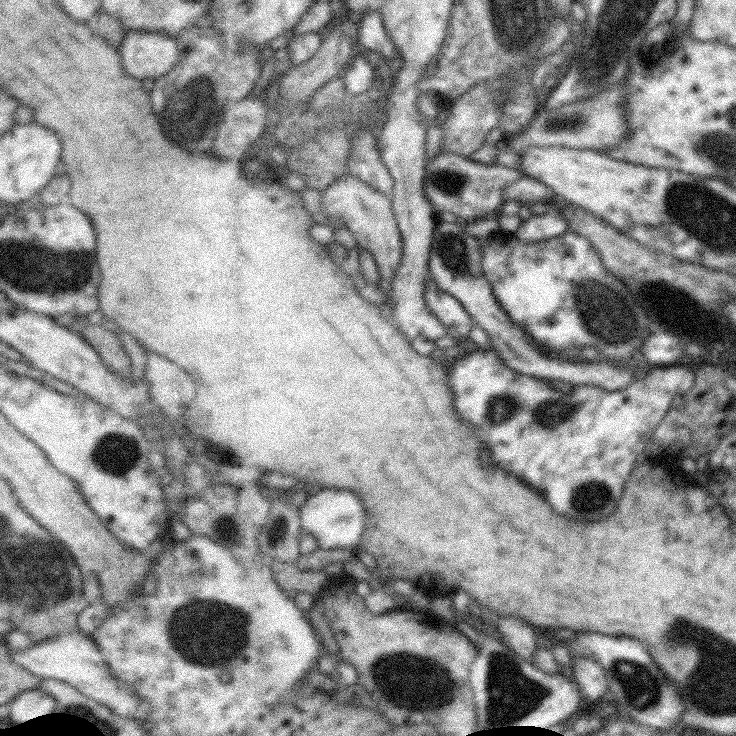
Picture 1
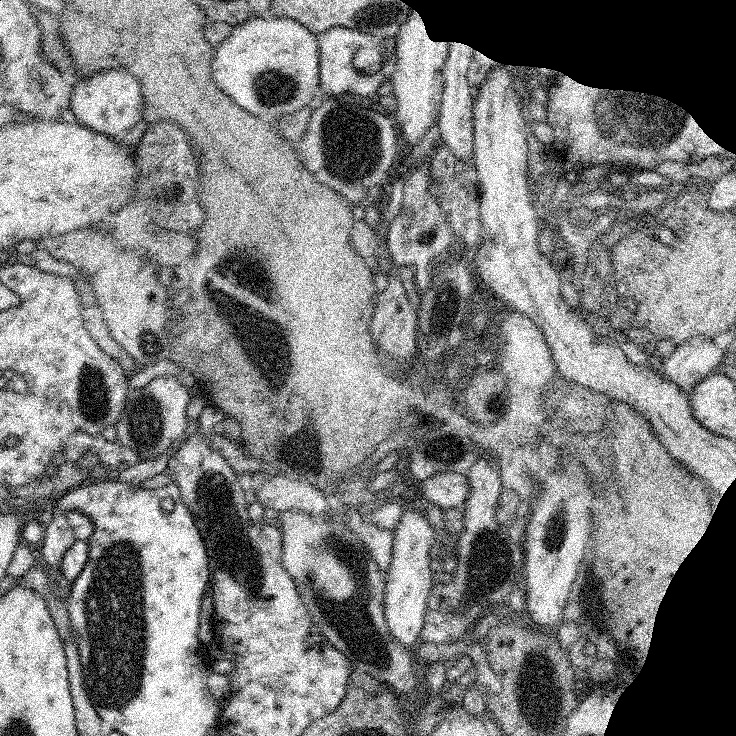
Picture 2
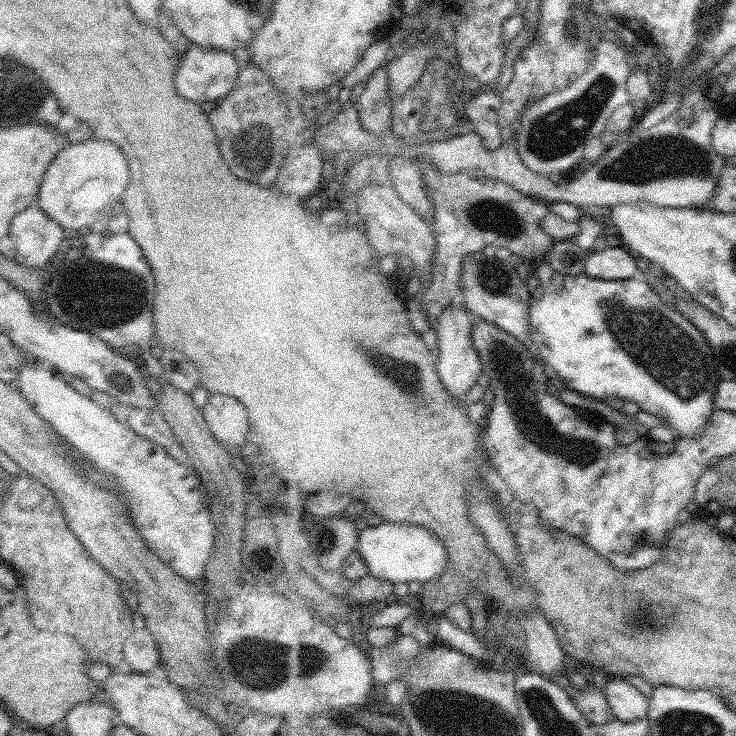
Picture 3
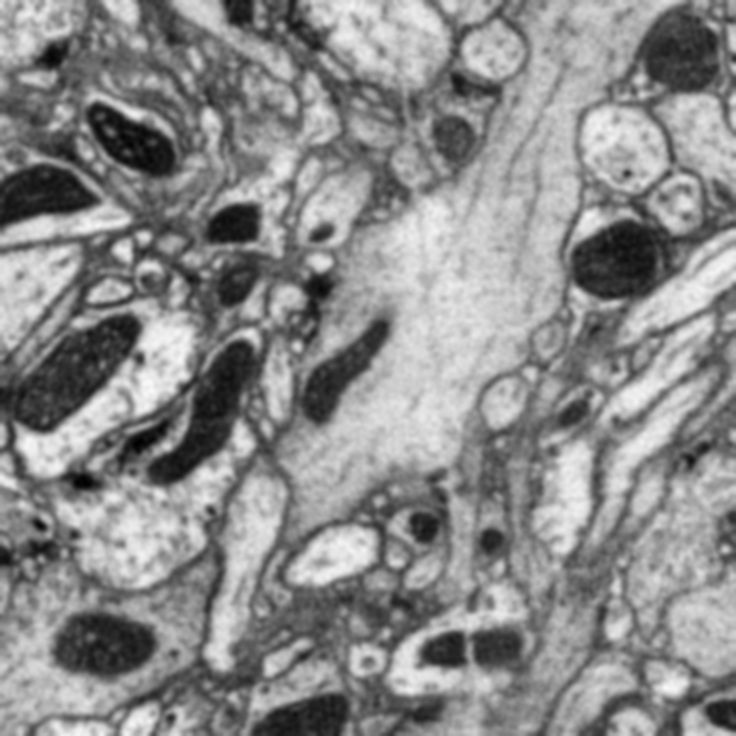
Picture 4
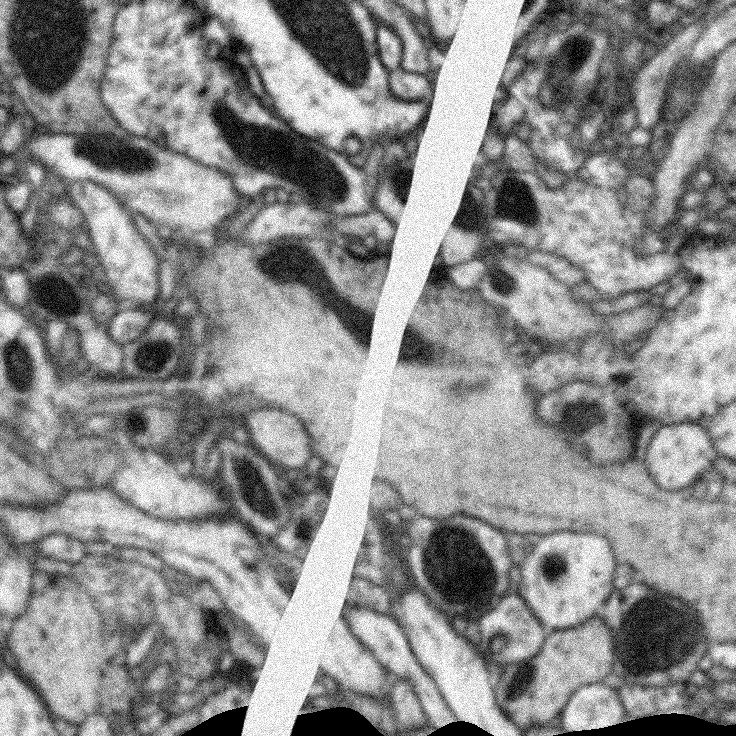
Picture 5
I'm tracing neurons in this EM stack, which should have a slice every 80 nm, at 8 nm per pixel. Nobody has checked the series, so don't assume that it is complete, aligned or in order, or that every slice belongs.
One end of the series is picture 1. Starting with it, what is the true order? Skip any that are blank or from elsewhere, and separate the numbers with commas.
1, 3, 4, 5, 2

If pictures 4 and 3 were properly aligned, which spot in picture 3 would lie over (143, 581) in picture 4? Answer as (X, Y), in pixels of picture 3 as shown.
(610, 556)

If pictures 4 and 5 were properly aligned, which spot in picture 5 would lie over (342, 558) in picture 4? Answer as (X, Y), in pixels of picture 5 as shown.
(122, 274)

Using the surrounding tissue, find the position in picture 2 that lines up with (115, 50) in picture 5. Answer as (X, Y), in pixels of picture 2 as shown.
(304, 728)

